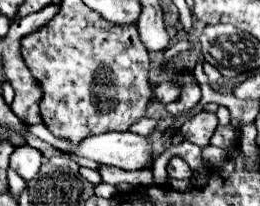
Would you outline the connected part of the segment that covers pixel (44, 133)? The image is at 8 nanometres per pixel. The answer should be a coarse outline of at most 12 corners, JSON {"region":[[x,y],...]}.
{"region":[[44,123],[26,133],[54,149],[120,169],[152,167],[148,139],[130,131],[58,139]]}

